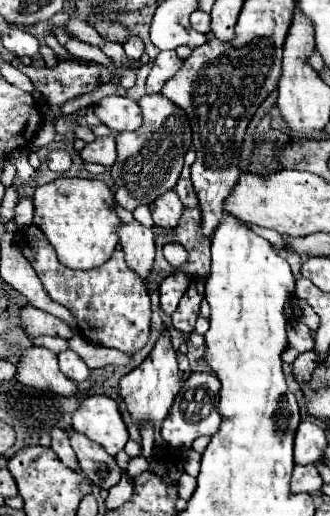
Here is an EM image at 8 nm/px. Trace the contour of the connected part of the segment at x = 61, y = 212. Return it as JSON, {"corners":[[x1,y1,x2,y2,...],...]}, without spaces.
{"corners":[[62,177,46,183,34,191,34,225,54,245,62,265,70,269,100,267,116,249,116,227,120,217,114,209,110,187,98,179,70,179]]}

